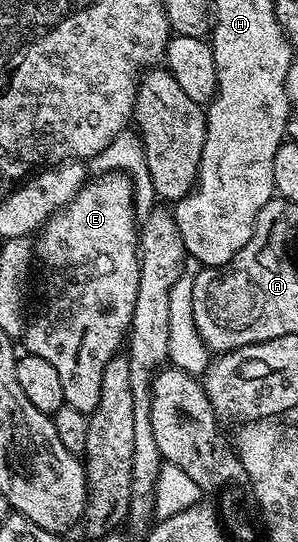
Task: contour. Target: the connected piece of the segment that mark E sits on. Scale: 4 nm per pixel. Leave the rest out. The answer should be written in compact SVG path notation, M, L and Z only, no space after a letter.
M122 172L94 175L79 194L46 222L35 236L35 256L45 271L45 305L41 316L28 321L23 333L24 351L44 358L55 366L63 386L66 404L86 414L99 406L99 386L103 386L103 370L122 351L127 340L135 300L139 298L141 257L139 255L139 221L133 209L133 184Z

